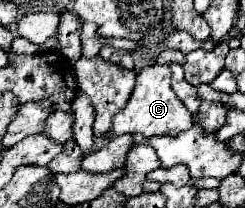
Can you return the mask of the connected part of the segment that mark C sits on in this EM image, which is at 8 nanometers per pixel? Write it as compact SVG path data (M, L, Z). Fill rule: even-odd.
M154 63L154 65L144 67L136 77L136 87L134 87L134 93L132 93L128 105L120 113L114 115L112 133L114 135L140 133L148 139L148 137L176 135L176 133L182 133L182 131L190 129L194 125L192 113L188 113L184 103L176 97L170 81L172 81L172 71L168 69L168 65Z

